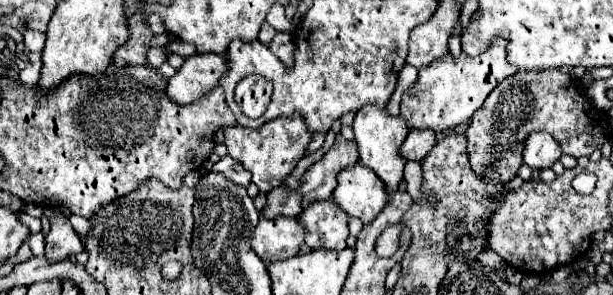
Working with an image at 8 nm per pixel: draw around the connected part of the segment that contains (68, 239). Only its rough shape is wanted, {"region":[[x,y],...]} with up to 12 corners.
{"region":[[58,208],[50,220],[46,260],[62,262],[84,250],[80,236]]}

